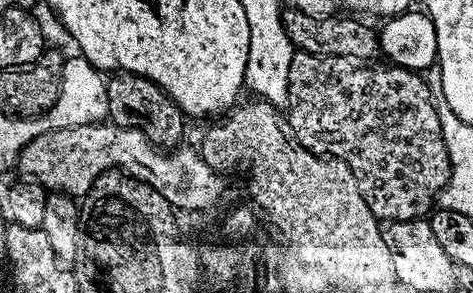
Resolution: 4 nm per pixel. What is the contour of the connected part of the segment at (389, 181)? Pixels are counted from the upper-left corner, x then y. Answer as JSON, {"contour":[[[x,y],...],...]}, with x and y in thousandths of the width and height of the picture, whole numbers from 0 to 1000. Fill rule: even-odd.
{"contour":[[[622,171],[615,195],[615,249],[611,253],[611,345],[607,355],[607,403],[615,440],[624,454],[624,468],[632,481],[632,495],[641,495],[658,522],[668,529],[691,529],[700,543],[723,543],[727,556],[742,577],[742,590],[751,590],[751,618],[759,618],[759,659],[767,659],[767,686],[776,686],[776,713],[784,713],[784,727],[799,754],[812,754],[816,765],[841,761],[844,754],[860,754],[863,747],[886,747],[905,737],[918,717],[920,696],[926,689],[930,659],[943,631],[947,631],[951,597],[951,560],[945,495],[939,488],[937,440],[930,437],[930,392],[924,382],[926,355],[915,345],[915,324],[907,314],[907,297],[896,283],[892,259],[879,242],[865,239],[852,229],[837,229],[833,222],[816,222],[818,229],[789,229],[797,222],[774,222],[763,208],[748,208],[734,195],[700,195],[698,188],[660,188],[647,174]]]}

